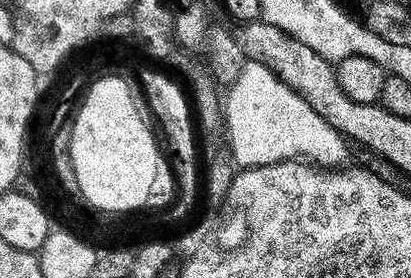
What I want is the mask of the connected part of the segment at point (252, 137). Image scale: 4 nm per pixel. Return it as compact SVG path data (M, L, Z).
M246 60L238 78L233 85L228 86L227 93L229 98L226 96L223 101L223 133L227 141L229 137L229 149L234 157L232 160L238 166L270 165L298 159L318 167L341 167L346 164L346 138L337 133L335 127L331 127L331 123L327 123L327 119L323 119L323 115L316 113L299 94L291 91L291 87L287 87L287 83L279 80L263 62Z

